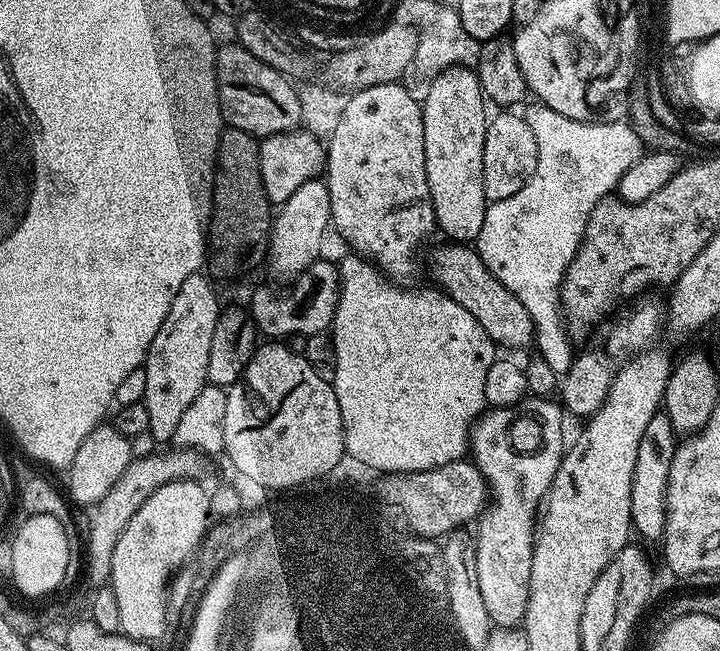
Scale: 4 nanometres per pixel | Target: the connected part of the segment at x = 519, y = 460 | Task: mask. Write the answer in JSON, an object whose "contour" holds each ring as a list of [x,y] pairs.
{"contour":[[[532,394],[507,408],[489,407],[472,425],[470,459],[484,475],[484,482],[490,493],[490,499],[485,503],[475,525],[477,528],[476,538],[474,534],[474,549],[480,554],[480,579],[477,586],[485,602],[484,612],[496,626],[516,626],[524,619],[524,611],[528,605],[532,546],[534,529],[538,524],[538,509],[548,495],[554,482],[554,474],[558,474],[560,459],[566,451],[564,416],[566,417],[565,409],[556,400],[554,402],[544,396]]]}

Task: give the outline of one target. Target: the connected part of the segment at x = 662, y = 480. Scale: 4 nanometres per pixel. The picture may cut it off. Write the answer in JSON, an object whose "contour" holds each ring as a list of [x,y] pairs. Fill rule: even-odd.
{"contour":[[[662,410],[646,426],[638,441],[638,455],[634,461],[634,482],[630,486],[630,514],[632,531],[641,541],[663,541],[666,526],[666,490],[670,478],[670,462],[674,462],[678,434],[673,430],[670,418]]]}

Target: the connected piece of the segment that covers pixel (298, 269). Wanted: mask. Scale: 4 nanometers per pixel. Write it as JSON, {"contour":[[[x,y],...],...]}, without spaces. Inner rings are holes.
{"contour":[[[320,178],[304,182],[279,207],[273,217],[272,230],[268,240],[267,267],[278,276],[293,279],[304,272],[313,262],[321,257],[326,230],[331,227],[332,211],[327,183]]]}

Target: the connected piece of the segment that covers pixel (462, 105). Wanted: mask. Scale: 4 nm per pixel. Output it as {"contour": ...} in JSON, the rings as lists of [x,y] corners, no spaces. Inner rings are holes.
{"contour":[[[463,67],[442,70],[422,103],[426,178],[436,226],[452,242],[475,242],[490,203],[482,186],[482,150],[490,119],[489,113],[484,113],[484,104],[479,78],[473,69]]]}

